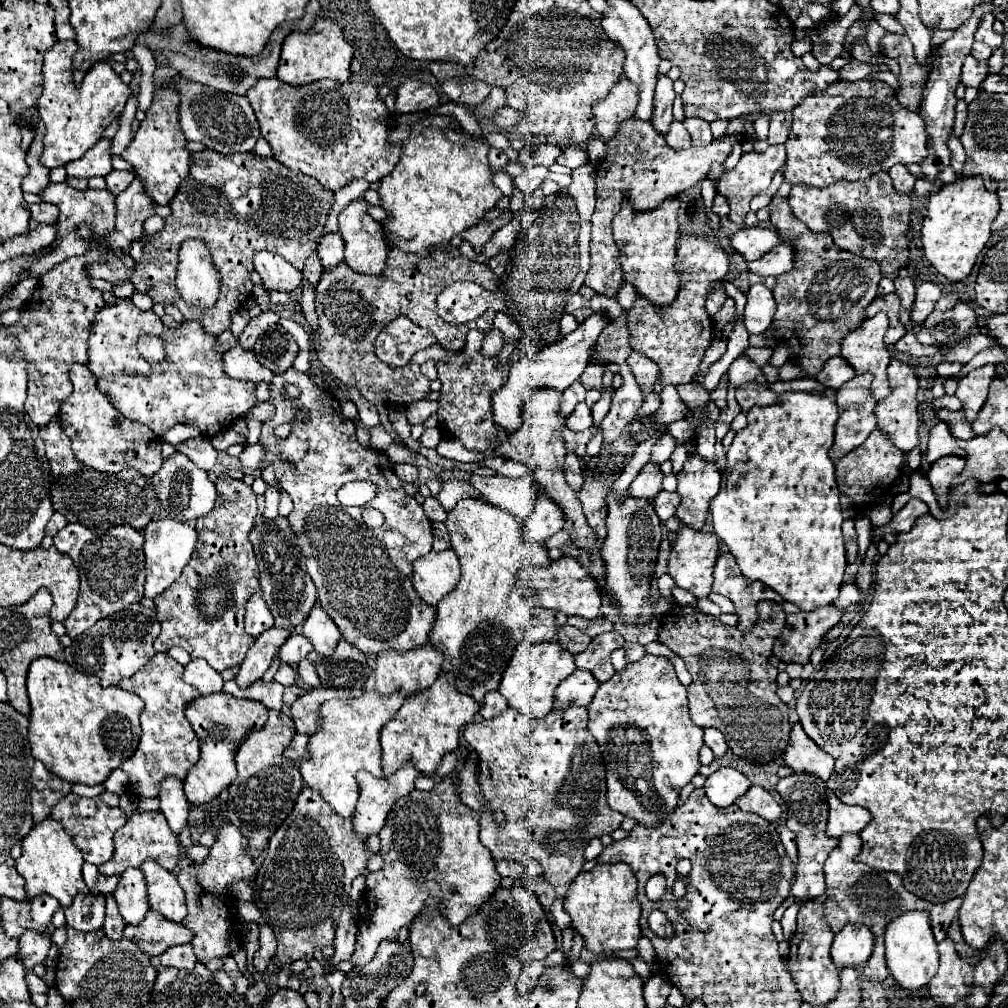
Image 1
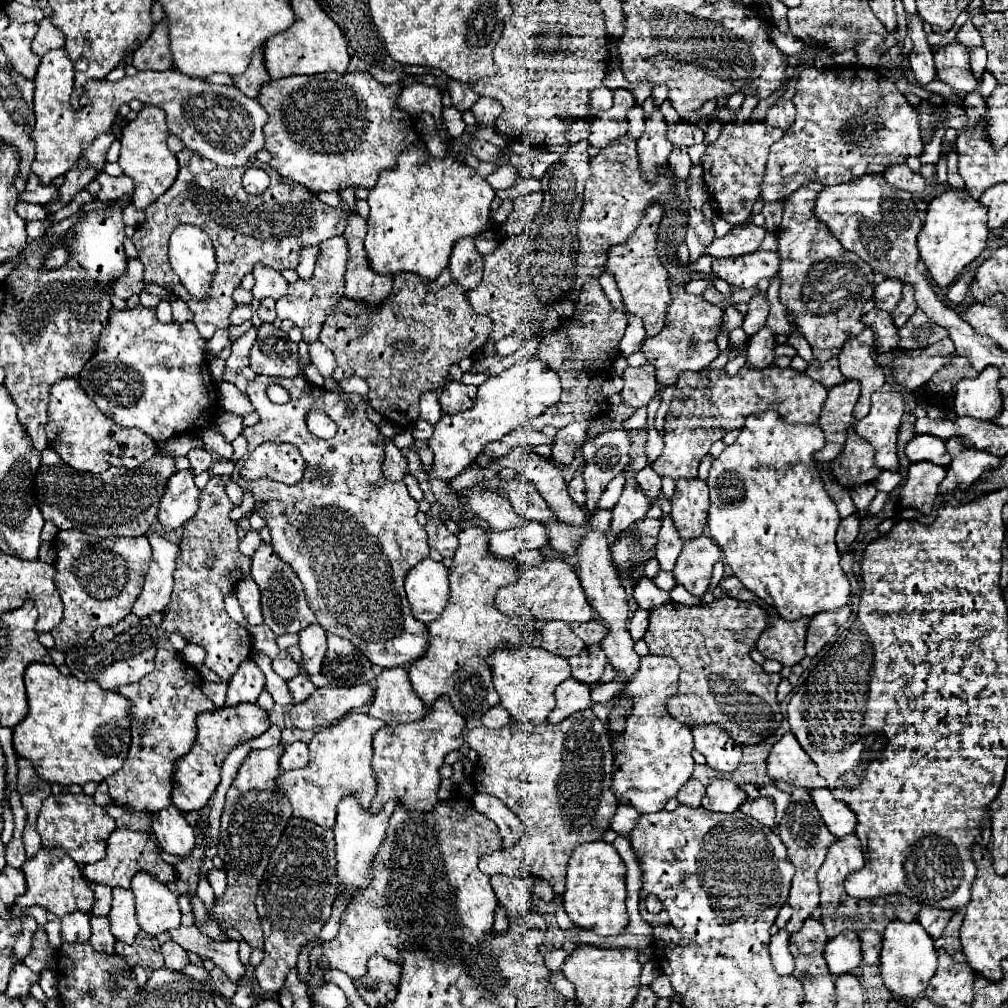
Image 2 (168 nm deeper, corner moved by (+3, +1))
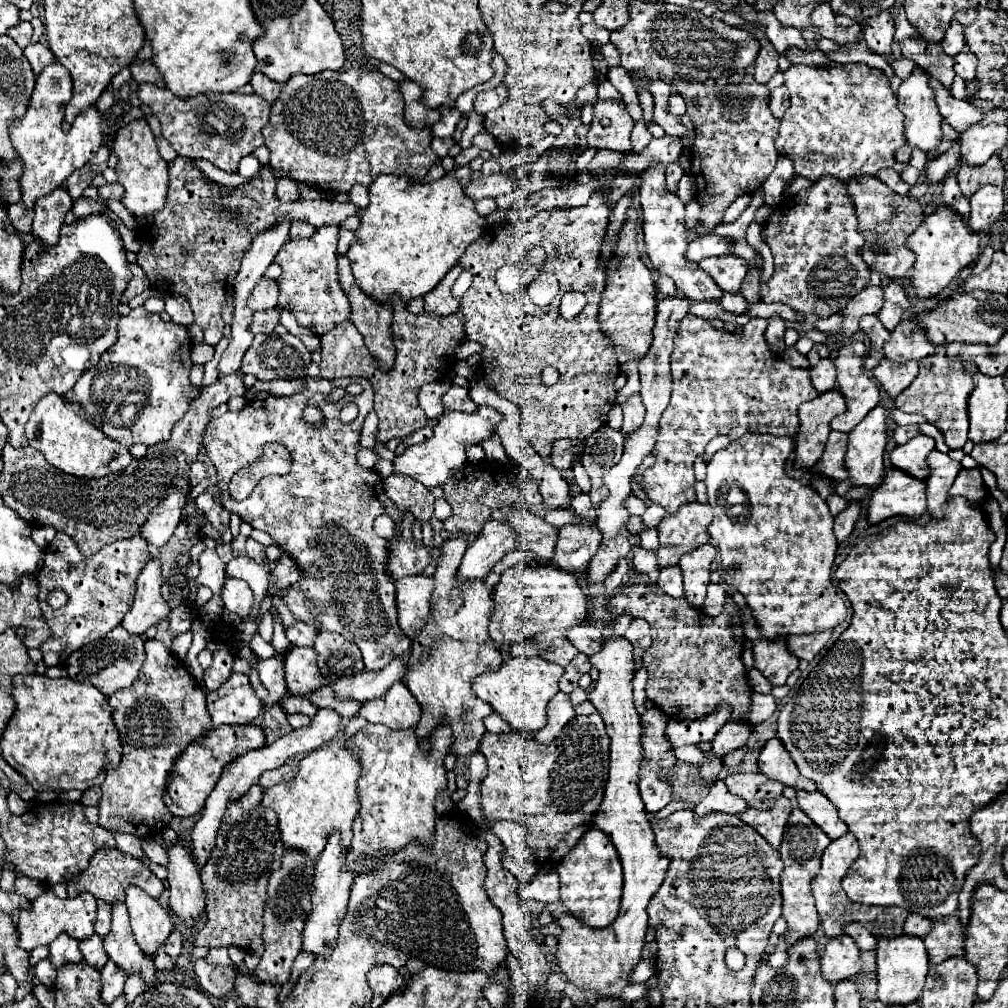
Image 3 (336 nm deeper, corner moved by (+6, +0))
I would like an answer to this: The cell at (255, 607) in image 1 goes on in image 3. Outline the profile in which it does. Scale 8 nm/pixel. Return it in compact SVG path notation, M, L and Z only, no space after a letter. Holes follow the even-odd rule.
M230 578L224 584L222 594L224 594L224 606L226 606L226 610L236 612L236 614L242 616L242 620L246 620L248 614L250 614L252 604L254 604L254 594L252 594L250 586L244 580Z

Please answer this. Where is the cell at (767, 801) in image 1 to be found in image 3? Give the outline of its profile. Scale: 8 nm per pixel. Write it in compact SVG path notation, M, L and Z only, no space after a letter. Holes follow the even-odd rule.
M780 796L780 798L776 800L776 806L774 806L772 810L760 812L760 810L748 808L748 810L742 812L738 818L740 818L744 824L750 824L772 848L778 850L790 812L792 812L790 800L784 798L784 796Z

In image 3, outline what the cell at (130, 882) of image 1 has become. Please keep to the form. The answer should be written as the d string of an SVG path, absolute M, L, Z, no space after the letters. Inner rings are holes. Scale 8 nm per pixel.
M116 902L112 906L112 930L104 938L104 948L110 960L128 974L138 974L148 986L156 980L156 966L142 954L132 938L126 904Z

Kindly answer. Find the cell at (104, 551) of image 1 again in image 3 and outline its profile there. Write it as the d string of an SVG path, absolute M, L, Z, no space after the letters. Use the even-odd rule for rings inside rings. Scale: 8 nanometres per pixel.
M56 532L54 540L46 546L44 552L44 566L38 572L38 602L52 634L40 646L40 650L44 654L46 666L64 666L72 652L92 640L106 636L122 622L134 600L136 578L150 560L150 550L142 536L134 536L130 540L108 544L104 550L88 560L80 554L70 536L66 536L64 532ZM52 590L64 590L68 594L68 604L64 608L52 610L48 606L46 596Z

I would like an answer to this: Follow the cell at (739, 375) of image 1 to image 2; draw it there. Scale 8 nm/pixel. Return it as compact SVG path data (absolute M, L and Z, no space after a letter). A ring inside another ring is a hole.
M763 327L747 343L747 367L767 369L775 359L773 347L775 347L775 335Z

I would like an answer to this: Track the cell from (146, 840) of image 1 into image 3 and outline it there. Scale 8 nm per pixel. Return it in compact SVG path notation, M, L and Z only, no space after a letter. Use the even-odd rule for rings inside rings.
M100 850L90 860L90 866L80 876L76 876L70 882L68 896L74 898L80 892L90 892L96 900L104 900L108 904L116 904L116 902L122 902L124 890L128 888L128 884L142 888L152 898L160 898L160 894L164 892L162 880L158 880L152 872L148 872L148 868L142 864L142 860L136 860L132 856L124 856L120 850Z

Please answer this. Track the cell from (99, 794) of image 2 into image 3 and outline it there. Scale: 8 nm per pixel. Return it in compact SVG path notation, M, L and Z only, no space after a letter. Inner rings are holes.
M94 786L94 788L90 788L90 790L86 790L84 794L82 794L82 798L80 798L80 802L84 804L84 806L98 806L98 802L100 802L100 786Z

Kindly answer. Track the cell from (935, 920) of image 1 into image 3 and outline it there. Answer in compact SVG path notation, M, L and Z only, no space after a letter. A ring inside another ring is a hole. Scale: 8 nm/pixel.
M908 914L906 922L904 922L904 934L924 938L926 932L930 930L930 926L932 926L932 920L926 920L926 918L918 916L918 914Z

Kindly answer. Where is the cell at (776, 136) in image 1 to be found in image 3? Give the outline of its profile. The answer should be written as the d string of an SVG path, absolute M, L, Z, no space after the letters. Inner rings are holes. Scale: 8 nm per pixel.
M786 86L774 88L774 90L770 92L770 110L772 110L772 114L774 114L776 118L782 118L782 116L784 116L788 104L790 104L790 96L788 96L788 92L786 92Z

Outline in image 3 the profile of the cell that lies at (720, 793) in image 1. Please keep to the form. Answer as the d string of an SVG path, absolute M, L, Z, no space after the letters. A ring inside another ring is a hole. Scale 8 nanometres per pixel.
M718 780L714 784L714 788L710 788L710 792L706 794L706 798L702 798L702 802L694 808L694 814L698 816L706 816L710 812L724 812L724 814L740 814L744 812L748 806L742 798L732 796L726 788L726 784L722 780Z

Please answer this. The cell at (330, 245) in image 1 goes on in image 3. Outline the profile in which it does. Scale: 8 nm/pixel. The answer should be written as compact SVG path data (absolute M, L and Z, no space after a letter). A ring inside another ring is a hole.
M324 224L310 238L290 238L274 258L274 262L282 268L282 274L276 278L280 288L280 304L296 316L300 326L308 328L316 336L326 334L350 316L350 304L338 280L336 242L338 226Z

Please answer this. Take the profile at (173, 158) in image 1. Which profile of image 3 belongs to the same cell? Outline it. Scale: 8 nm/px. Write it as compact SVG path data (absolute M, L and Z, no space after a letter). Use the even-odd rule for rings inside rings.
M140 118L140 120L134 120L134 122L122 126L116 132L112 150L118 156L118 164L116 164L118 182L126 190L124 196L120 198L120 202L128 208L130 214L134 214L138 218L140 216L152 216L154 212L158 212L166 202L168 164L166 164L166 160L160 156L160 152L156 148L154 134L152 134L148 122L144 118Z

